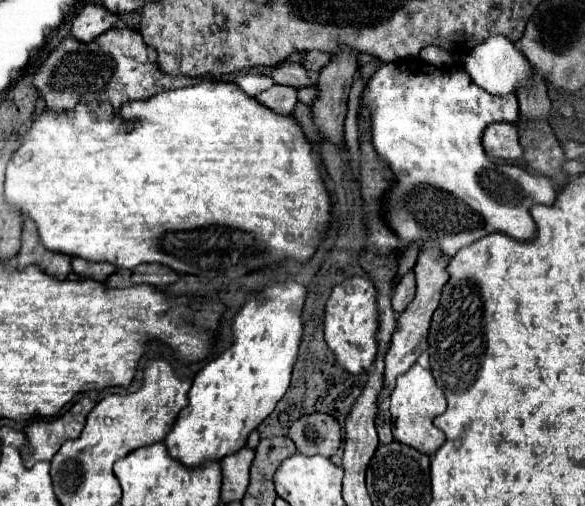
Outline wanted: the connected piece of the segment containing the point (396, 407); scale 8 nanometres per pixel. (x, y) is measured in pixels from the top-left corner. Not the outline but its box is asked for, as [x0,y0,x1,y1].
[391,364,447,454]

